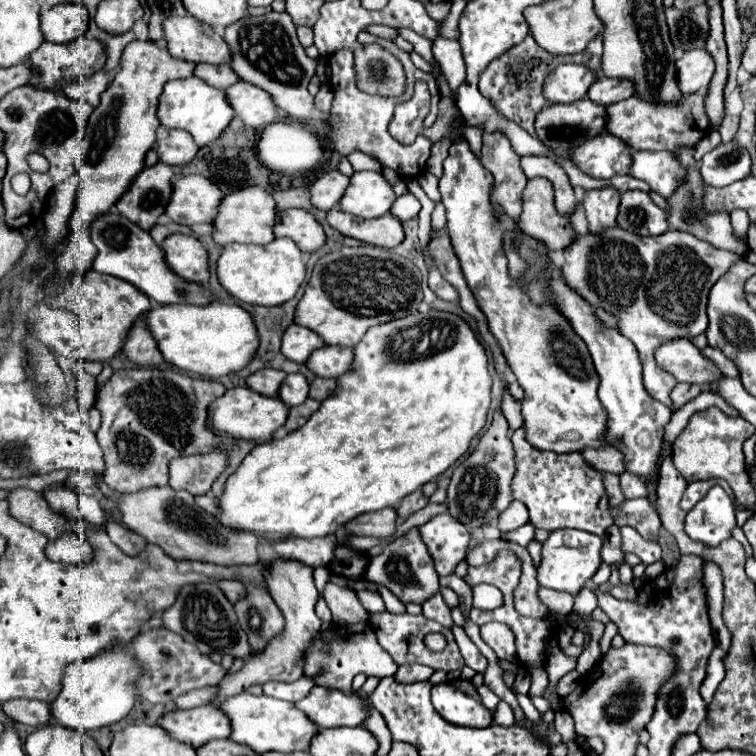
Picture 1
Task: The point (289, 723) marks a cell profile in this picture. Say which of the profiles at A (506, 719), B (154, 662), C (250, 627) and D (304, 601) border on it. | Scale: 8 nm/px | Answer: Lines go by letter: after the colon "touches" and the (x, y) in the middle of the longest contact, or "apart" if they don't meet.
A: apart
B: apart
C: apart
D: touches (232, 695)

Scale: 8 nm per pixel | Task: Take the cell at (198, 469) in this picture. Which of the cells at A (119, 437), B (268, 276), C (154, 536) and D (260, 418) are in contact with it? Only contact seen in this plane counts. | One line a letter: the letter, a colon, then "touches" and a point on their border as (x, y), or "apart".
A: touches (212, 452)
B: apart
C: touches (181, 489)
D: apart

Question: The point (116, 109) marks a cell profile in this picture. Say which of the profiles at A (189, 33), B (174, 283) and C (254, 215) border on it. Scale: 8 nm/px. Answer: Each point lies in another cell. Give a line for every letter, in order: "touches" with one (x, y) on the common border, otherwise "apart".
A: touches (177, 58)
B: touches (90, 238)
C: apart

